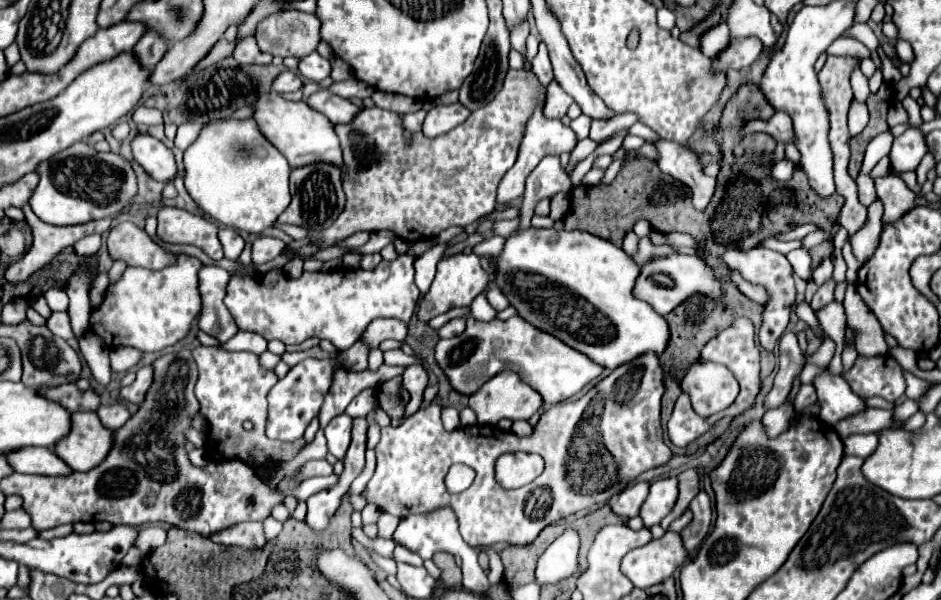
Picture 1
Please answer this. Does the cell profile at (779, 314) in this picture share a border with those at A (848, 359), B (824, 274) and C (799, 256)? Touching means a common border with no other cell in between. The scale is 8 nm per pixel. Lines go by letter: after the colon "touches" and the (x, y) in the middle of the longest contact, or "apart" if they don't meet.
A: apart
B: apart
C: touches (791, 266)

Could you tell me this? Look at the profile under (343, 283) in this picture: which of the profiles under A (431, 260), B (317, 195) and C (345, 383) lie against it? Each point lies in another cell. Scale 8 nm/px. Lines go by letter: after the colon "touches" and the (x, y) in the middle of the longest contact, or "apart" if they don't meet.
A: touches (414, 278)
B: apart
C: apart

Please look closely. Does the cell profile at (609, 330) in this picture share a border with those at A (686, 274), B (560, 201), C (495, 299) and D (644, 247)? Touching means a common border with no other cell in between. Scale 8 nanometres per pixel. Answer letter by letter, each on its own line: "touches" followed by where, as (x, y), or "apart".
A: touches (642, 300)
B: touches (556, 229)
C: touches (502, 292)
D: touches (633, 261)

